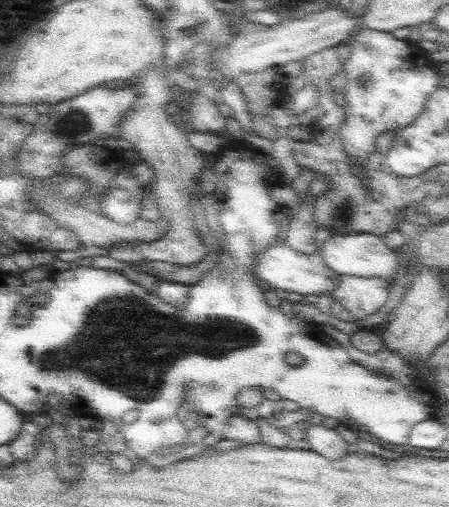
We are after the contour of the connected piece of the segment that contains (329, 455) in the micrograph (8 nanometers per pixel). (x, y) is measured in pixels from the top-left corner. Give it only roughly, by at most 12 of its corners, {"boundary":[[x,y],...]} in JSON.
{"boundary":[[307,424],[303,439],[327,459],[343,459],[350,445],[335,429]]}

